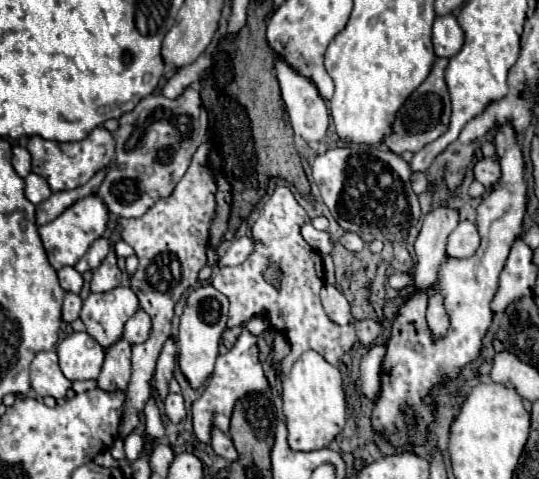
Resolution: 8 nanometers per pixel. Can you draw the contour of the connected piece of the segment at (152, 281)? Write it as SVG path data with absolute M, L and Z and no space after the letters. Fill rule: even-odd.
M202 142L200 150L194 154L192 164L188 166L184 178L176 184L174 192L168 198L160 198L144 216L126 220L122 228L122 240L134 248L140 260L136 274L130 278L130 288L138 296L142 310L150 316L152 330L146 342L132 347L132 378L128 384L124 418L120 424L120 438L126 438L140 426L142 408L152 392L150 380L152 370L156 366L156 354L160 354L160 346L172 332L174 308L182 294L196 284L198 272L206 264L208 230L216 208L216 184L210 176L210 168L206 162L208 152L210 146Z

